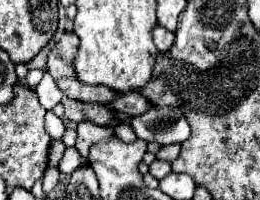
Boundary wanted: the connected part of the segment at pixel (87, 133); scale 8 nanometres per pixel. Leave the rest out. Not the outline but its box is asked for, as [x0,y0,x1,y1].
[75,121,111,167]

